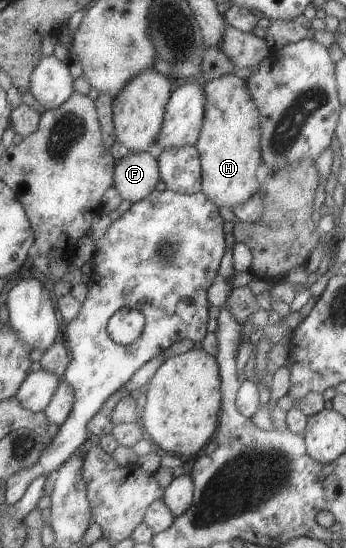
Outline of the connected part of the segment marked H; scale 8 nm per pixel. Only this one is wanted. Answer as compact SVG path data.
M233 72L226 73L202 86L204 93L204 113L200 131L195 141L200 160L202 178L201 191L214 205L225 206L229 210L232 206L242 205L251 194L258 192L258 183L255 179L255 170L261 162L260 132L258 108L251 100L246 80Z

